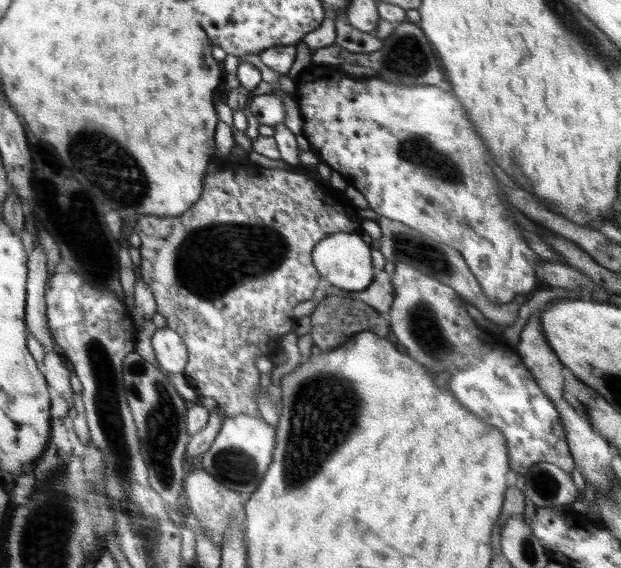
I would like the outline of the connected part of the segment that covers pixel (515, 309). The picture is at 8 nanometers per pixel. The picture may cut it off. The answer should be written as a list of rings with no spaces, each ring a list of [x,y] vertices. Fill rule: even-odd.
[[[379,215],[375,222],[382,228],[382,242],[379,250],[384,255],[385,260],[389,260],[394,264],[406,262],[406,264],[414,266],[422,274],[438,279],[438,282],[453,288],[463,298],[465,303],[476,307],[486,319],[493,321],[503,328],[512,325],[517,320],[520,304],[514,302],[504,305],[490,303],[485,297],[476,277],[470,272],[463,256],[454,247],[431,239],[426,234],[420,233],[418,229],[410,230],[411,226],[404,225],[400,221],[387,219],[383,215]]]

